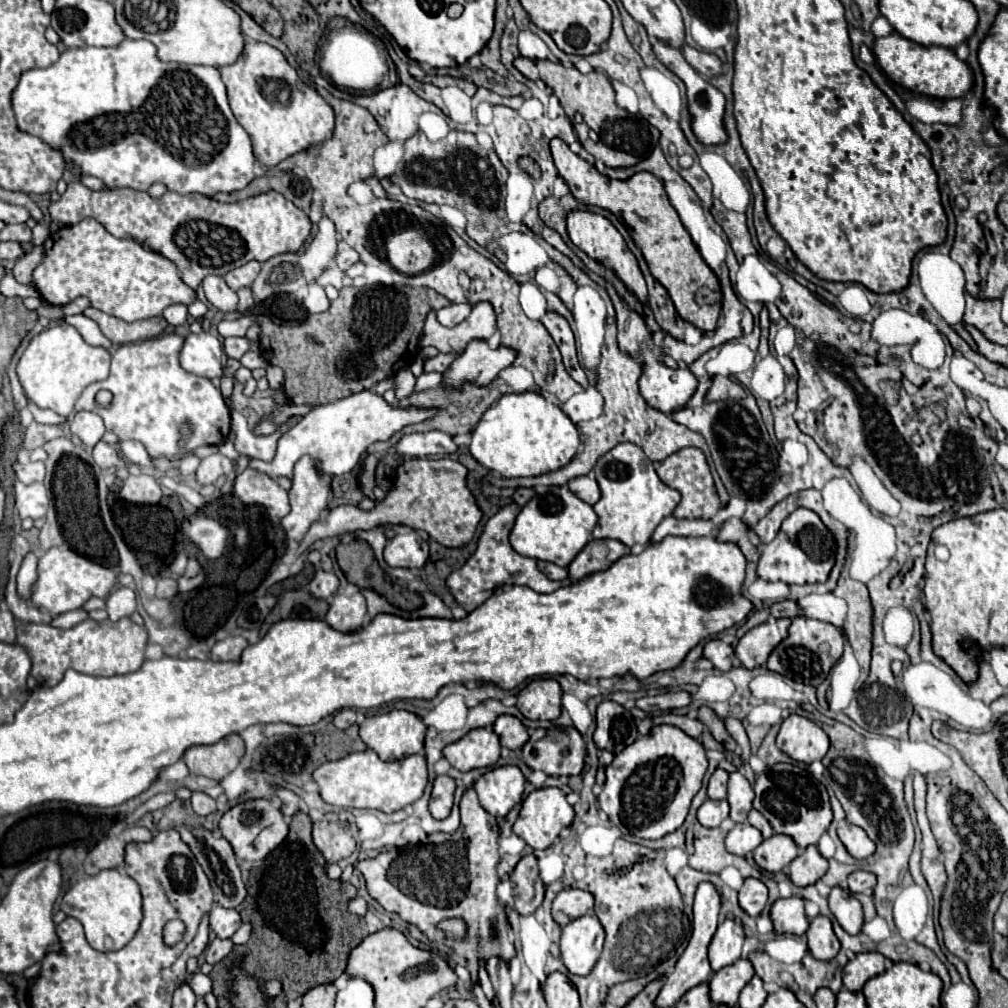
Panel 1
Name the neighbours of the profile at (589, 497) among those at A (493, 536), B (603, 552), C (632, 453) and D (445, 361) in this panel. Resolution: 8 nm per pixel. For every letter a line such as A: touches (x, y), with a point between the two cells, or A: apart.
A: apart
B: apart
C: touches (599, 488)
D: apart

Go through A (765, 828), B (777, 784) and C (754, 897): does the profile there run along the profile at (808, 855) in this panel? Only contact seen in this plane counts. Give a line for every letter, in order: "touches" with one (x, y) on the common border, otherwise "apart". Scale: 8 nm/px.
A: apart
B: touches (807, 846)
C: apart

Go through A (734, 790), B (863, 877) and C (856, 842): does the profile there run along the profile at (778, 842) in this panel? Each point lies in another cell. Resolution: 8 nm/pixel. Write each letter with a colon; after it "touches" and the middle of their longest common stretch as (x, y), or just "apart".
A: apart
B: apart
C: apart

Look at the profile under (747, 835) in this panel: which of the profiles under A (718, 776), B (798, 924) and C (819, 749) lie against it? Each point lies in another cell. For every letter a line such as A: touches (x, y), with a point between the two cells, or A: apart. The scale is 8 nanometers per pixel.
A: apart
B: apart
C: apart

